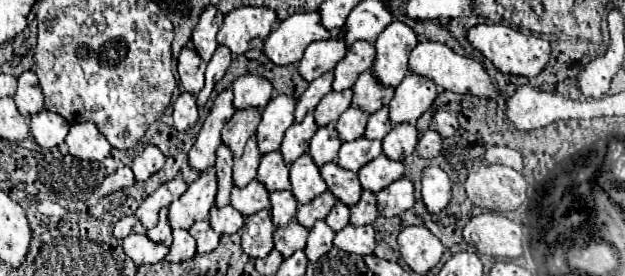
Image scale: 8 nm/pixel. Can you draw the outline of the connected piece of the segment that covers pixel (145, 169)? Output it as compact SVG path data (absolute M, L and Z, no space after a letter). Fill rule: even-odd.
M145 145L145 149L133 159L131 163L131 169L135 173L135 179L137 181L145 181L149 179L155 171L159 171L165 163L165 155L159 151L157 145Z

